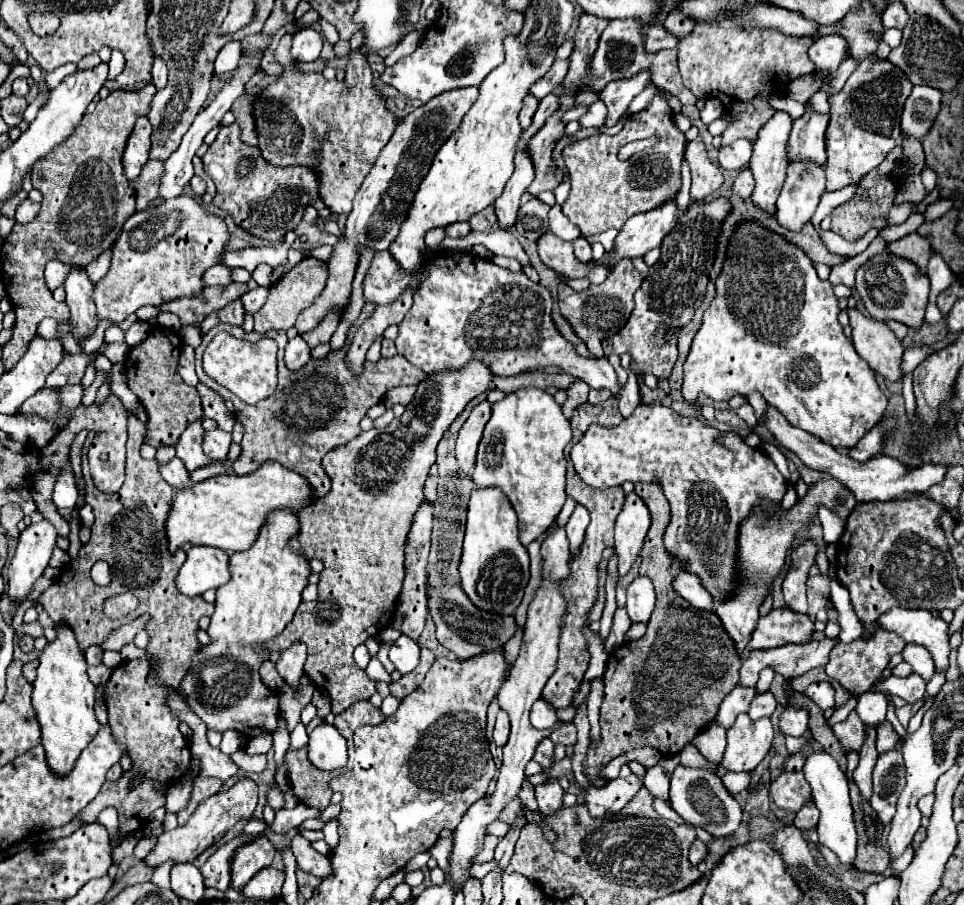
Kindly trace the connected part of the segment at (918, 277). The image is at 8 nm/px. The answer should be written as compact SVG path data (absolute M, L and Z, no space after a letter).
M876 254L856 270L856 288L872 318L882 322L896 320L914 330L918 330L924 324L924 312L926 312L928 294L930 294L930 280L912 262L890 254Z

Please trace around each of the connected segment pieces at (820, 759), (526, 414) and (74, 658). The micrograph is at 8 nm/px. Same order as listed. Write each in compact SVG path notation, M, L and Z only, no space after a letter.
M806 740L800 752L806 756L804 776L812 788L814 804L820 810L818 840L822 846L830 848L844 864L848 864L856 858L856 830L854 830L854 818L852 818L852 804L848 796L848 780L844 772L840 770L838 762L830 756L830 752L814 750L814 740Z
M520 388L512 394L508 394L504 400L492 404L492 416L484 428L484 436L480 440L478 448L478 460L472 474L472 480L476 486L500 486L504 494L510 498L518 522L520 522L520 542L528 546L534 542L542 532L556 520L560 514L566 492L566 458L564 448L572 442L572 426L570 420L562 414L562 406L544 390L538 388Z
M64 622L54 626L56 640L48 642L42 650L38 662L38 676L34 680L32 704L42 726L42 746L46 750L46 760L58 774L68 774L80 756L80 752L92 742L98 732L98 722L94 716L98 686L88 678L88 664L84 652L78 646L74 630Z

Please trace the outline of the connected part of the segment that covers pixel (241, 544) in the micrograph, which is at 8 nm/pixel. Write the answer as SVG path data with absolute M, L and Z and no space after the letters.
M264 462L258 470L254 470L254 474L208 478L198 482L192 490L176 492L166 522L170 552L184 544L214 546L224 552L248 550L256 542L264 520L274 510L290 510L298 514L306 506L312 506L314 500L316 498L310 494L308 482L292 470L286 470L280 462Z

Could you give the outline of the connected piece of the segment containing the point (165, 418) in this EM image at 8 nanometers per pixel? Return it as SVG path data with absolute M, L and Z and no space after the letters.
M156 326L150 330L148 338L140 346L130 348L128 358L124 362L128 388L138 396L138 400L144 404L148 412L148 432L144 442L152 444L154 448L176 446L186 426L202 416L198 390L194 386L188 386L178 376L176 366L178 366L180 350L182 350L182 338L178 336L178 332Z

